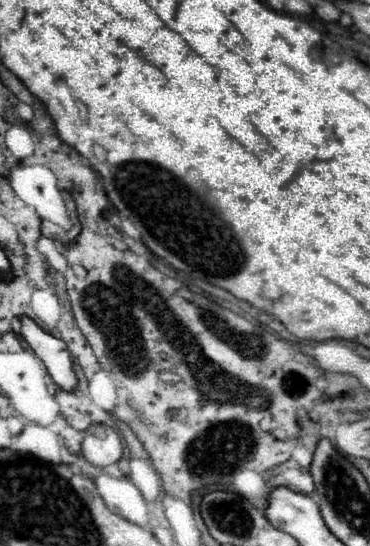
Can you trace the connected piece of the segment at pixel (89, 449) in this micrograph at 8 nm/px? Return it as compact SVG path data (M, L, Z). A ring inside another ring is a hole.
M104 424L88 426L82 440L82 456L100 468L118 462L122 456L122 442L116 430Z

